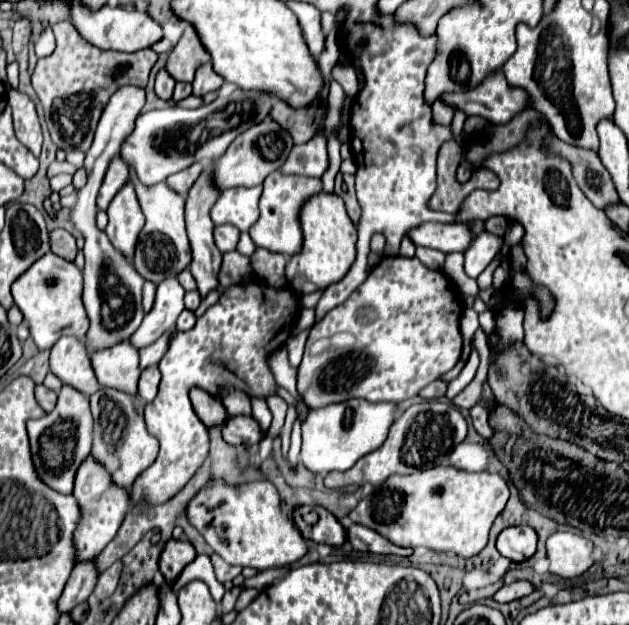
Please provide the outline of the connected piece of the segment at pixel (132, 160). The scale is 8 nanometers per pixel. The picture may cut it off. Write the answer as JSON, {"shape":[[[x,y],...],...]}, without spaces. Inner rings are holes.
{"shape":[[[235,89],[231,95],[219,95],[213,103],[201,105],[193,111],[167,107],[157,111],[141,113],[135,121],[133,133],[121,143],[119,155],[127,165],[137,171],[137,177],[143,185],[155,185],[165,181],[169,175],[187,169],[195,161],[215,161],[225,153],[229,143],[255,121],[265,119],[273,105],[275,97],[265,93],[249,93]]]}

